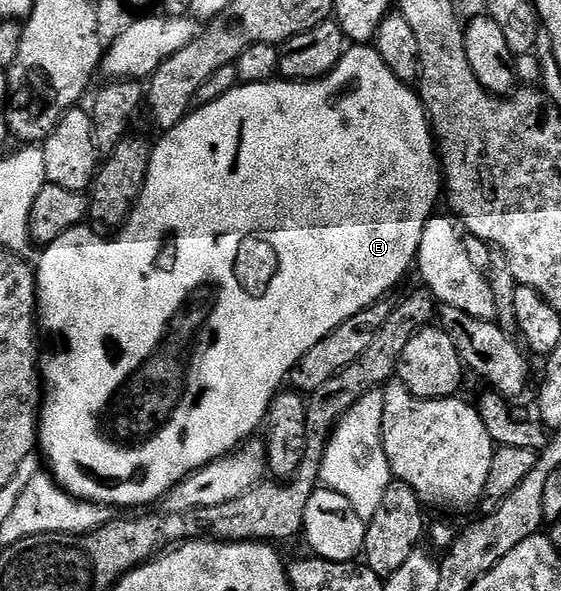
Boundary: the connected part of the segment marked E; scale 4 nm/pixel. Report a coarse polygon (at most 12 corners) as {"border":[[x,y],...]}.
{"border":[[353,45],[43,247],[38,446],[159,503],[413,269],[419,93]]}

